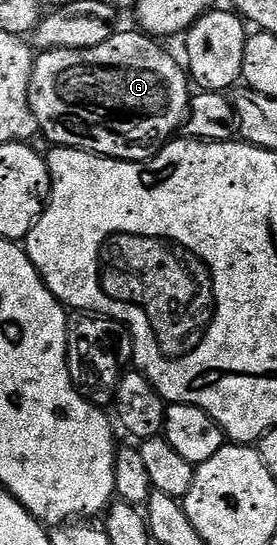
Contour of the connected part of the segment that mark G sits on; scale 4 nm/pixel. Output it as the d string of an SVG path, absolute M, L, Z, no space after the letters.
M117 31L105 42L90 49L50 49L42 52L34 60L29 102L31 103L31 111L37 120L38 130L43 134L43 137L45 133L47 140L53 141L49 143L66 149L82 149L88 153L97 153L100 157L113 157L117 161L147 161L176 134L173 133L176 129L178 132L184 126L191 100L191 81L183 68L182 62L180 60L177 62L163 46L156 45L156 43L161 43L154 40L152 36L141 31L136 32L122 33L122 31Z

